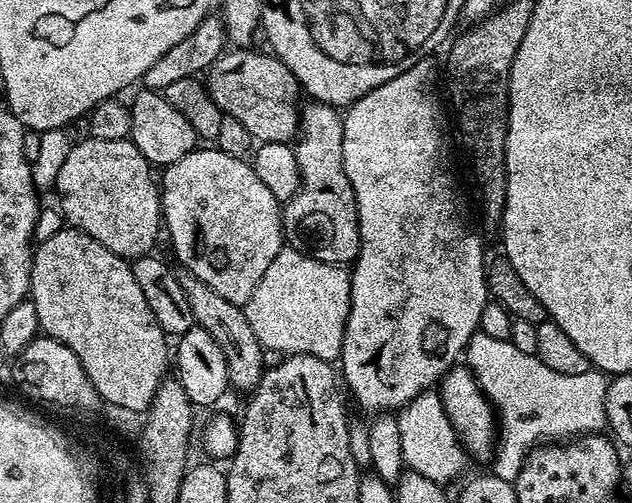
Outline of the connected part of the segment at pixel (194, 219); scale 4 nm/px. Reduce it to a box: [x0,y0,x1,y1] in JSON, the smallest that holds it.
[161,147,284,306]

